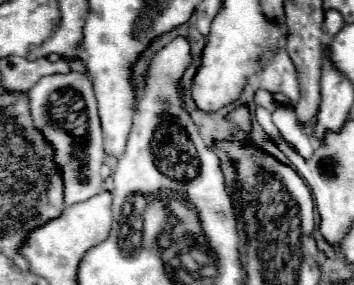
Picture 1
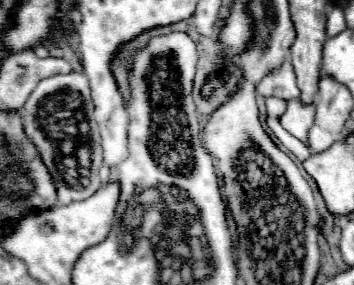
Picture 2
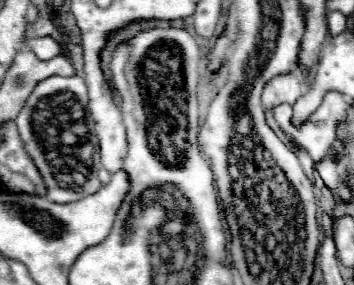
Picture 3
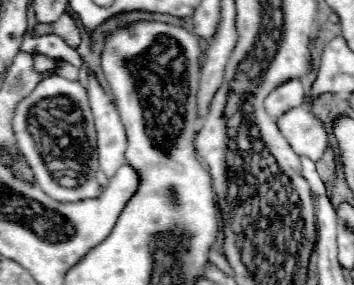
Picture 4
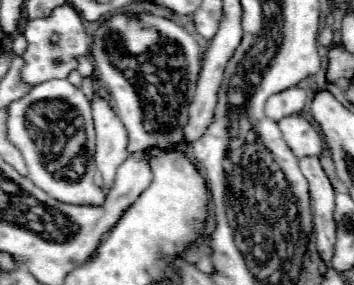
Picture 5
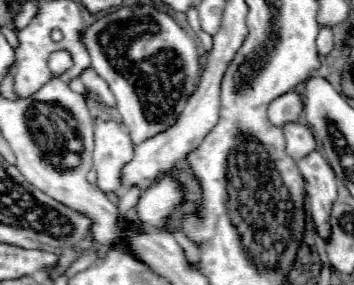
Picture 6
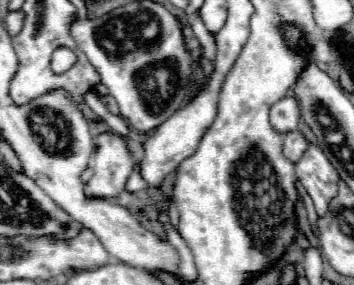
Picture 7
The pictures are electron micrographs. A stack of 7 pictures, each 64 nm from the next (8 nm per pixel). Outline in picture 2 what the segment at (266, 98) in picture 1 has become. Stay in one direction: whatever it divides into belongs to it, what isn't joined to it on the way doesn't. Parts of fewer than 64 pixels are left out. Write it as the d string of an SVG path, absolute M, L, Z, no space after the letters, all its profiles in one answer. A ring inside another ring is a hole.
M270 96L270 98L266 100L266 110L268 110L270 116L278 118L278 116L286 110L286 102L284 102L284 100L276 100L274 96Z

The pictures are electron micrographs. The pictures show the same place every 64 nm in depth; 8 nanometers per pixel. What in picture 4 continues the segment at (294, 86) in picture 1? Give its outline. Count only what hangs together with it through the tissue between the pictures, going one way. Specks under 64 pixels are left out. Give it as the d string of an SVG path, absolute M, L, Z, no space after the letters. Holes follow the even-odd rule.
M288 80L284 84L280 84L278 88L274 88L266 100L264 100L264 108L272 118L278 118L280 114L284 114L288 108L300 106L304 98L304 88L300 84L300 80Z

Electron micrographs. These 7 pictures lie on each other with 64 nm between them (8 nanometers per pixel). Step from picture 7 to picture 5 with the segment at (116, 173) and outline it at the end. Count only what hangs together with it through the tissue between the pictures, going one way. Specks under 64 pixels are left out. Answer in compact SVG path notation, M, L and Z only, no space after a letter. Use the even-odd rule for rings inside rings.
M94 92L92 96L92 114L94 114L94 126L96 126L94 162L104 176L104 188L110 188L114 182L116 168L130 156L126 152L128 136L126 136L124 124L120 122L116 112L110 108L108 100L102 98L98 92Z

